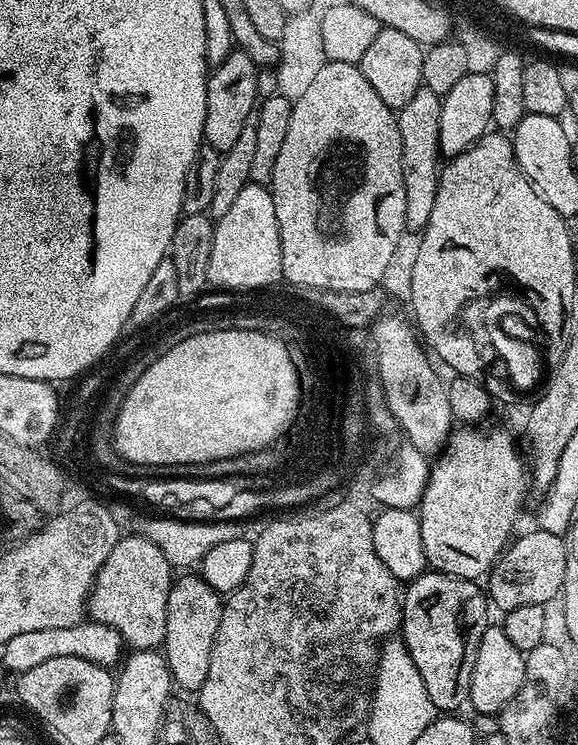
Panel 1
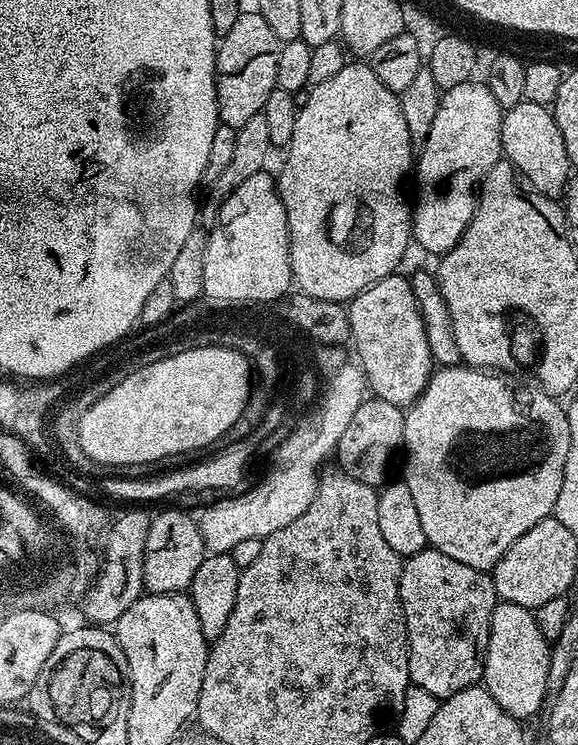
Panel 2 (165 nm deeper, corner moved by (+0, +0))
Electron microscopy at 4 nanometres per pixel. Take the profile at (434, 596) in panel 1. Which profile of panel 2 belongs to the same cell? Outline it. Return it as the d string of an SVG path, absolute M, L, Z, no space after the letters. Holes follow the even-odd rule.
M431 546L407 557L400 566L400 601L408 631L408 679L426 694L434 694L443 702L454 694L473 687L484 671L484 647L488 645L490 618L498 597L491 575L483 568L454 562Z

